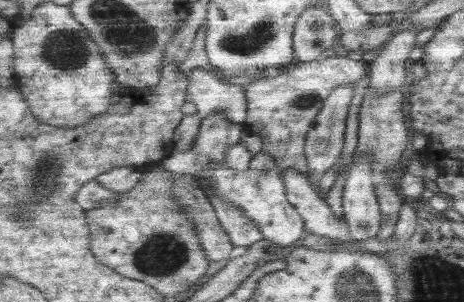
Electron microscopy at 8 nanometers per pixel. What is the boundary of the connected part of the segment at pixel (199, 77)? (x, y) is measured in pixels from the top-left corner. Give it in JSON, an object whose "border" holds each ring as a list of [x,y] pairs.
{"border":[[[195,67],[191,72],[187,96],[198,107],[201,120],[210,113],[222,113],[235,125],[244,126],[247,115],[245,88],[218,81],[203,67]]]}

